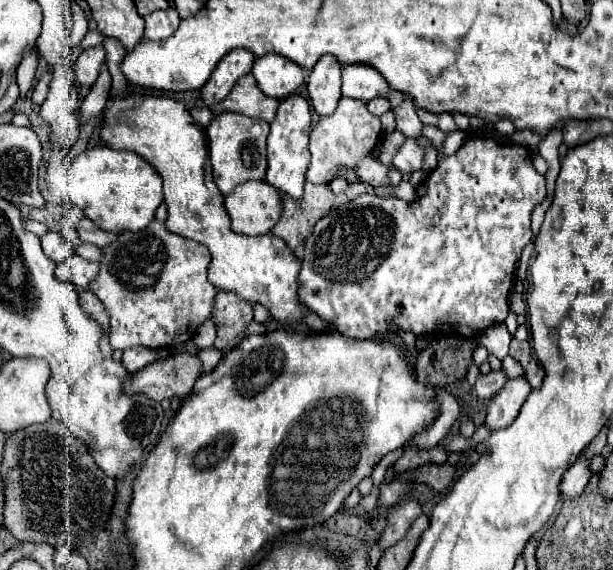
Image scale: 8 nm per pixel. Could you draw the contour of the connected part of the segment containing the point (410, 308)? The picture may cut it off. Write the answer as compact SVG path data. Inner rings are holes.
M468 138L462 148L450 156L448 160L442 160L436 170L430 172L426 184L424 184L424 196L414 200L414 202L406 202L406 200L398 200L398 198L380 198L376 194L362 194L356 200L350 200L342 206L332 208L312 230L310 238L306 240L306 248L304 248L304 260L302 260L302 270L300 270L300 290L298 296L300 300L312 310L316 312L320 318L324 318L326 322L334 324L334 328L350 338L356 340L382 340L388 334L392 334L392 326L402 330L402 332L412 332L416 336L420 334L434 334L434 336L450 336L450 334L458 334L464 338L472 338L478 332L494 326L494 324L502 324L506 322L506 316L510 312L508 308L508 296L512 290L512 280L514 280L514 270L516 270L516 262L524 250L524 246L528 246L532 242L532 230L530 230L530 214L532 210L542 204L546 200L548 192L546 192L546 182L544 176L538 174L532 166L532 154L528 148L520 146L520 144L500 144L492 138Z

